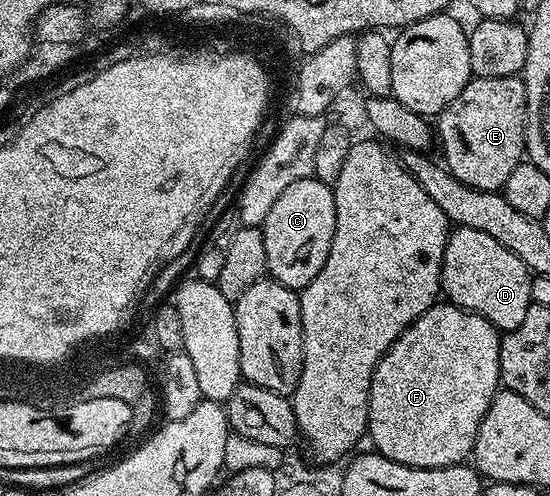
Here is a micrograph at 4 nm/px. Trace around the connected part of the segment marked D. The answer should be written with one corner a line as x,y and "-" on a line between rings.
460,225
448,232
439,276
442,296
450,304
481,315
496,329
506,331
521,327
525,311
529,311
533,303
532,276
531,270
513,255
513,251
509,251
509,247
501,247
501,243
485,235
485,231
473,231
473,227

